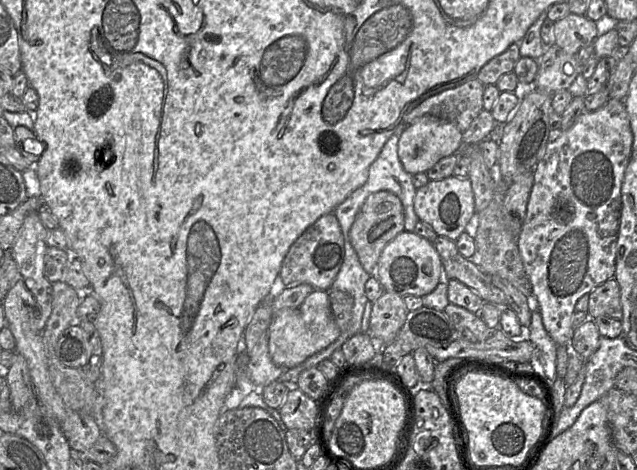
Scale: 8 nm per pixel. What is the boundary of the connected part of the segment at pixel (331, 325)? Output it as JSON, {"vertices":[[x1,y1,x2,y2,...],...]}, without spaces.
{"vertices":[[314,289,295,308,287,308,273,315,268,328,268,349,273,362,285,368,293,368,312,355,324,350,341,335,329,301,327,290]]}

